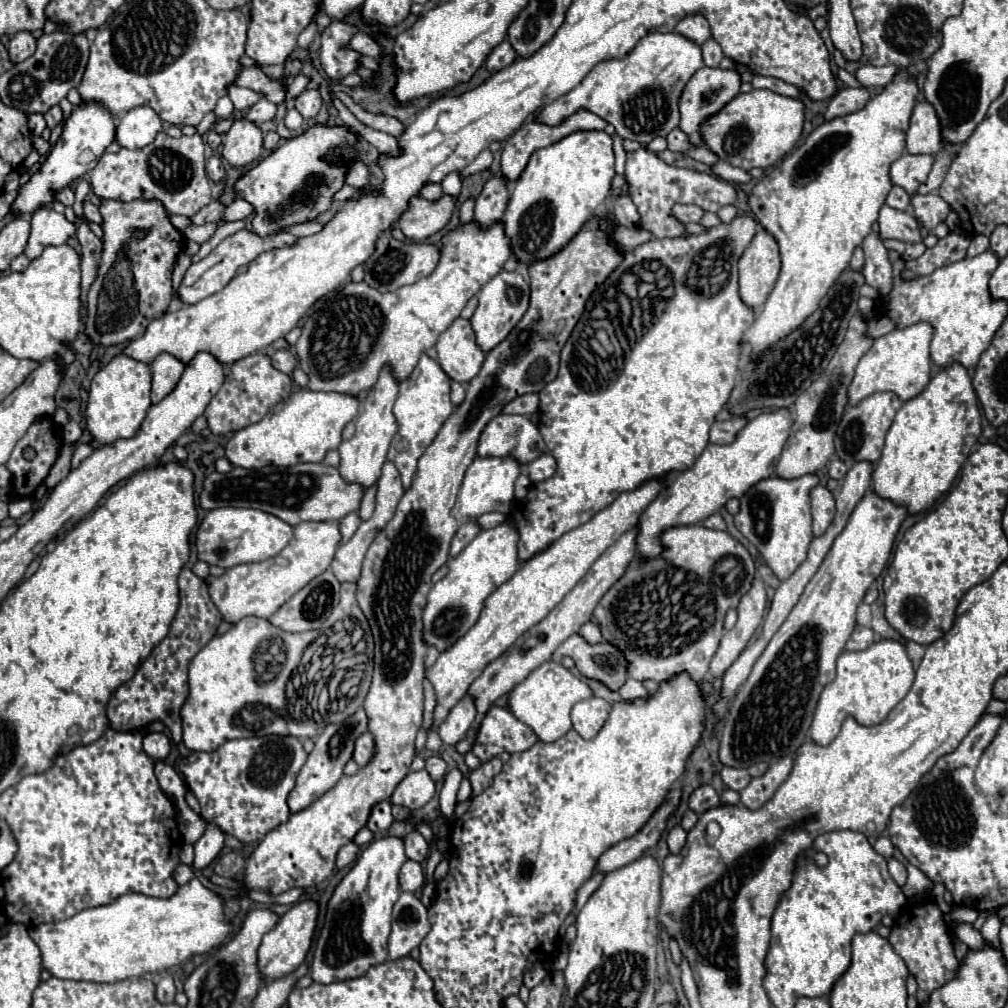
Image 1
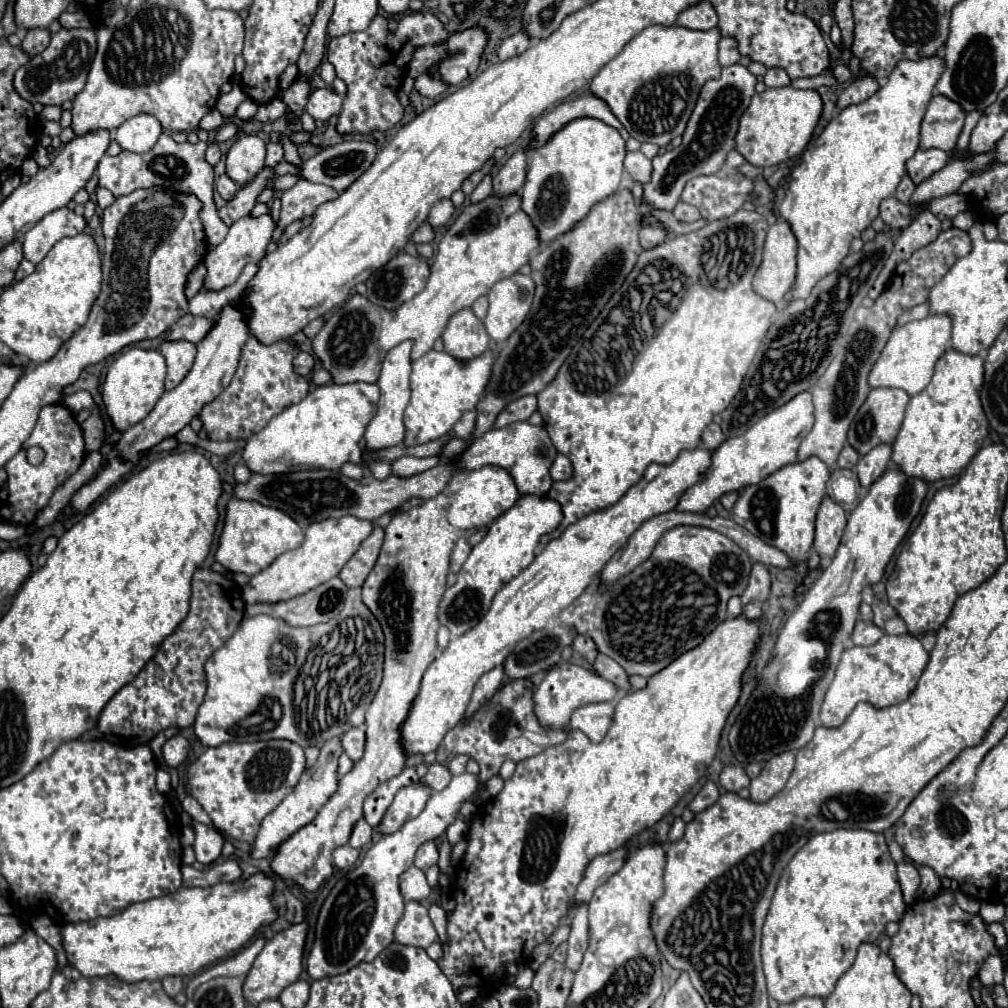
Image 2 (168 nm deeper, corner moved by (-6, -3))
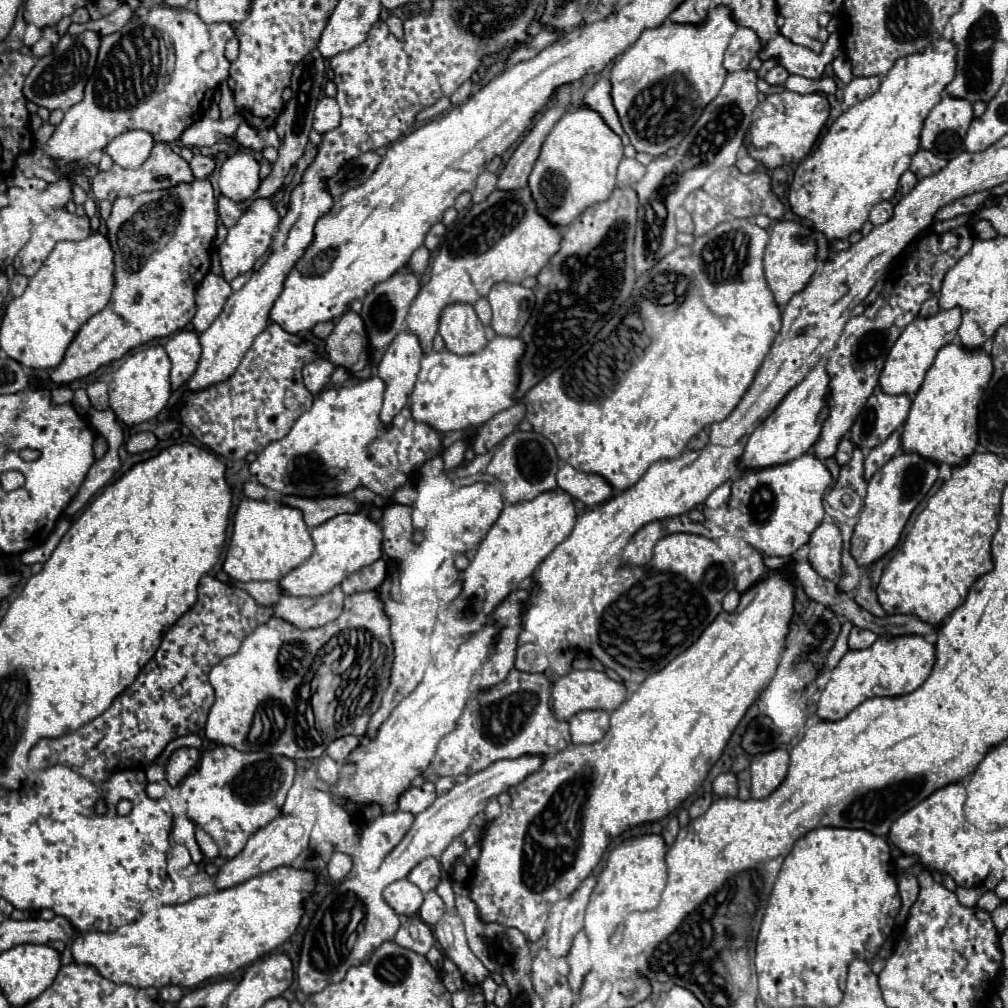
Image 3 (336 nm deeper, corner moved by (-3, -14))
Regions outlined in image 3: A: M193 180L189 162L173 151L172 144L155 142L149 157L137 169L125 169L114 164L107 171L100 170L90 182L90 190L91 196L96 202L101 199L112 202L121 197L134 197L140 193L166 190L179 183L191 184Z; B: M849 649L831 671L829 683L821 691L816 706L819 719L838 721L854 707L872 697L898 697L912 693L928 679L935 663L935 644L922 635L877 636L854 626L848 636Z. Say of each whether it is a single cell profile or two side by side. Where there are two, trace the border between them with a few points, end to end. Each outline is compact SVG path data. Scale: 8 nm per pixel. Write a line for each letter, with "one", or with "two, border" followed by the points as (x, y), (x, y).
A: one
B: two, border (878, 636), (865, 648), (849, 649)

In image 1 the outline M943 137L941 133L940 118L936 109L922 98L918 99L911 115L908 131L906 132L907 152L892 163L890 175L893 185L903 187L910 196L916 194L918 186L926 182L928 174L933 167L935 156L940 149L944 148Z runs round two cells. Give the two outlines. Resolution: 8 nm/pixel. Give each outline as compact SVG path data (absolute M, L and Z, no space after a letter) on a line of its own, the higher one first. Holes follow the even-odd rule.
M918 99L906 132L906 153L936 156L944 144L936 109L929 101Z
M903 154L892 163L890 169L892 184L903 187L910 196L914 196L918 186L928 179L934 161L935 155Z

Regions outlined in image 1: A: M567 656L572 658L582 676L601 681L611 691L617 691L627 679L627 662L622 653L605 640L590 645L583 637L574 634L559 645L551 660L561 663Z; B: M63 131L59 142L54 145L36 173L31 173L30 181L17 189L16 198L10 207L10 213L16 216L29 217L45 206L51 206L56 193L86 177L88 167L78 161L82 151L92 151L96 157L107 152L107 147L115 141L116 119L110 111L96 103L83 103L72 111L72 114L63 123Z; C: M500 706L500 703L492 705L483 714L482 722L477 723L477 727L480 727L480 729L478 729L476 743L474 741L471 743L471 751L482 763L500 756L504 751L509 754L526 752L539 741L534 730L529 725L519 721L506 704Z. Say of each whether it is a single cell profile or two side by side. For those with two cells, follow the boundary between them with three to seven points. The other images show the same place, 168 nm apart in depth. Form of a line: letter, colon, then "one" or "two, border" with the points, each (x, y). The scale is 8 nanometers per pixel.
A: one
B: one
C: one

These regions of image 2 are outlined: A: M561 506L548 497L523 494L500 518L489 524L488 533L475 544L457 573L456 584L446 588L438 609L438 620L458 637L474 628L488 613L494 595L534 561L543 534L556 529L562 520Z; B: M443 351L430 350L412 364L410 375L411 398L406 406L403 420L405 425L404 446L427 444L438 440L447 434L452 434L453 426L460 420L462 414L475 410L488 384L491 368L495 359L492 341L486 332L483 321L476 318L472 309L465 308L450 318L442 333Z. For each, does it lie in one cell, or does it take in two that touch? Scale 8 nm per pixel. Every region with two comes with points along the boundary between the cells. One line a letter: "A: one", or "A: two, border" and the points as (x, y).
A: one
B: two, border (491, 348), (467, 361), (457, 359), (443, 351)

